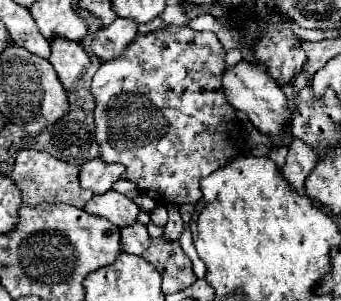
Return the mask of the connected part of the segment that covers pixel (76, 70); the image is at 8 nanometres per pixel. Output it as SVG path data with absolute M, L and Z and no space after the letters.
M51 40L51 56L49 62L57 70L57 76L63 88L69 92L75 88L79 76L89 66L89 56L85 54L83 46L73 40Z

